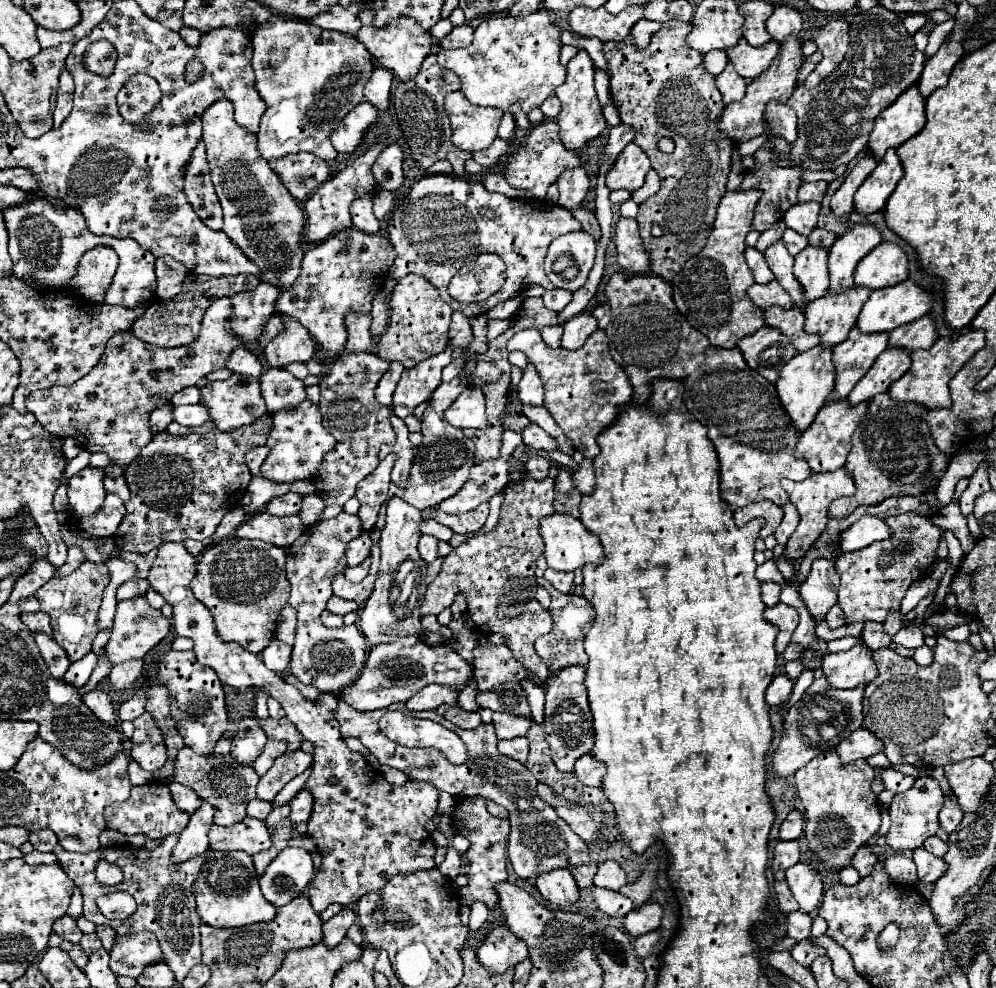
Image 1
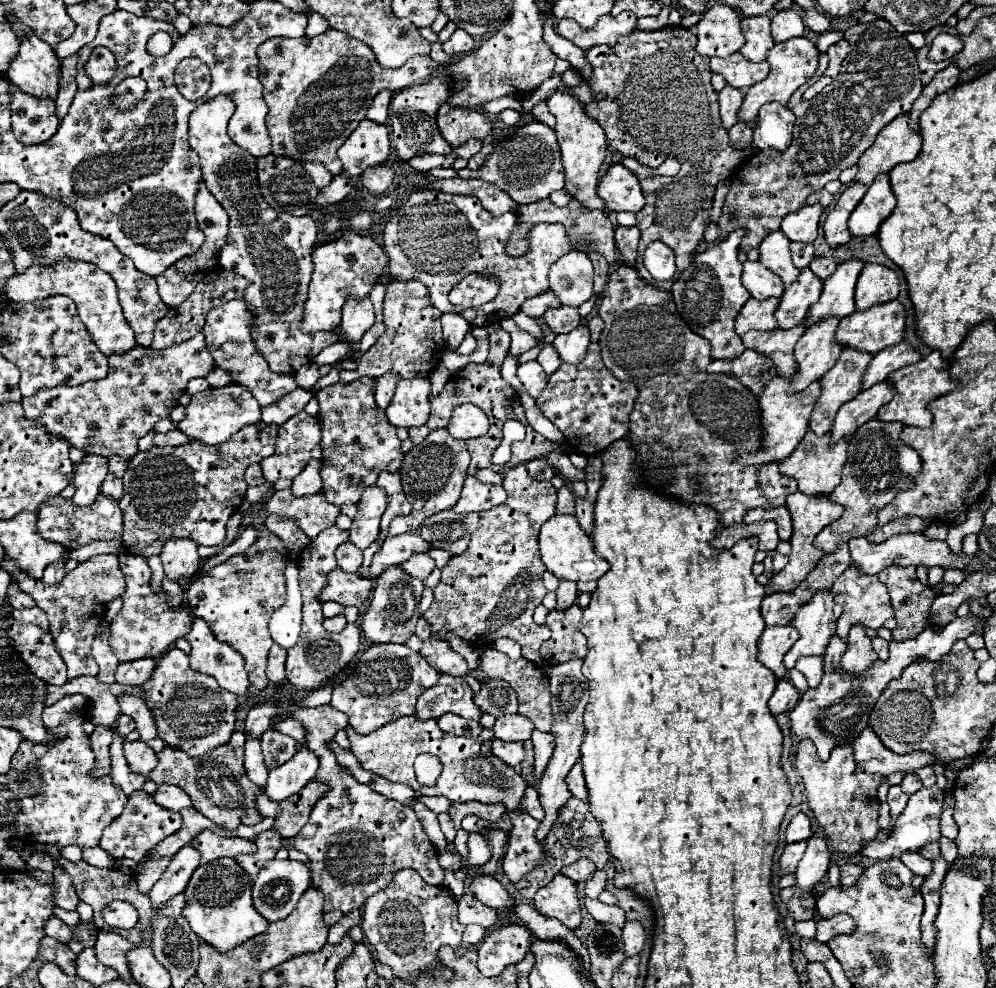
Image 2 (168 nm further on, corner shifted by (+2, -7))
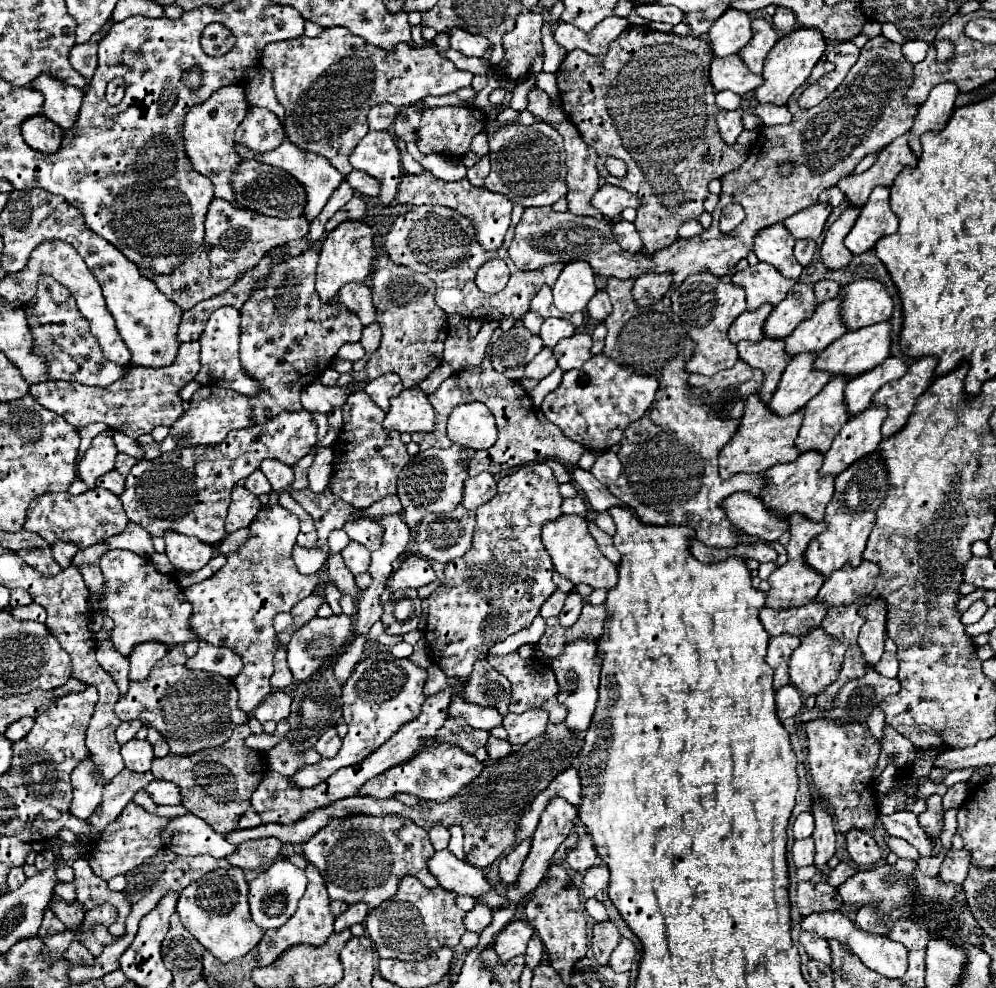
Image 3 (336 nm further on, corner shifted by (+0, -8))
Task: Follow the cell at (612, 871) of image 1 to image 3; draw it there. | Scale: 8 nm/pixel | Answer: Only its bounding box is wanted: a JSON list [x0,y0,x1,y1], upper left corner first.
[582,865,610,897]

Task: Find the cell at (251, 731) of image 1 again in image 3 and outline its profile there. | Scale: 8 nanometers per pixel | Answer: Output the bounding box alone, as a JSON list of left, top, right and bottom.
[252,691,292,723]

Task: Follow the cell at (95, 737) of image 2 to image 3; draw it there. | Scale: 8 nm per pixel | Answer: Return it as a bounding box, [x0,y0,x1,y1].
[70,755,104,819]

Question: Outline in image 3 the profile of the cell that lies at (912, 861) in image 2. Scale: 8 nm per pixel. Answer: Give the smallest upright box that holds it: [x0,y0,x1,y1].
[886,837,920,861]

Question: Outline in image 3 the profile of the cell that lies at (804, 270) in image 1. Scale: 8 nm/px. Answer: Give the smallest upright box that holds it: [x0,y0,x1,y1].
[764,283,816,339]

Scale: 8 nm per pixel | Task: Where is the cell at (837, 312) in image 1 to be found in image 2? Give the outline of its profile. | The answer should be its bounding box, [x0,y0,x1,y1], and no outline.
[788,318,840,394]

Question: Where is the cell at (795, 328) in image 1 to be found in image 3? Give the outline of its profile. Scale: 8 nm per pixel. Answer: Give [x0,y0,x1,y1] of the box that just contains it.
[736,337,790,403]

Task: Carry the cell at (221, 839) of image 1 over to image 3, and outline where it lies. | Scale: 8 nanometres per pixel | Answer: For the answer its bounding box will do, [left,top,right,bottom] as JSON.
[162,813,234,859]

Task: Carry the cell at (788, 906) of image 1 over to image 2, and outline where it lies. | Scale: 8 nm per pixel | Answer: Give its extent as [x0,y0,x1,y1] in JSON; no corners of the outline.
[780,888,816,920]

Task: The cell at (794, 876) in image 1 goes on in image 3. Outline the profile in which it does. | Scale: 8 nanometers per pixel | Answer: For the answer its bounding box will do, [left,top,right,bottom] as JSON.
[812,801,834,867]

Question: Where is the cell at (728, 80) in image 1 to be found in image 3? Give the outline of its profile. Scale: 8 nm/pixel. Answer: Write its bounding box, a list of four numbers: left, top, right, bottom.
[716,107,744,143]

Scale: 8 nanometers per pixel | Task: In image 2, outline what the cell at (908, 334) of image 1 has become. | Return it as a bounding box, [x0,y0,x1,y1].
[860,342,920,390]

